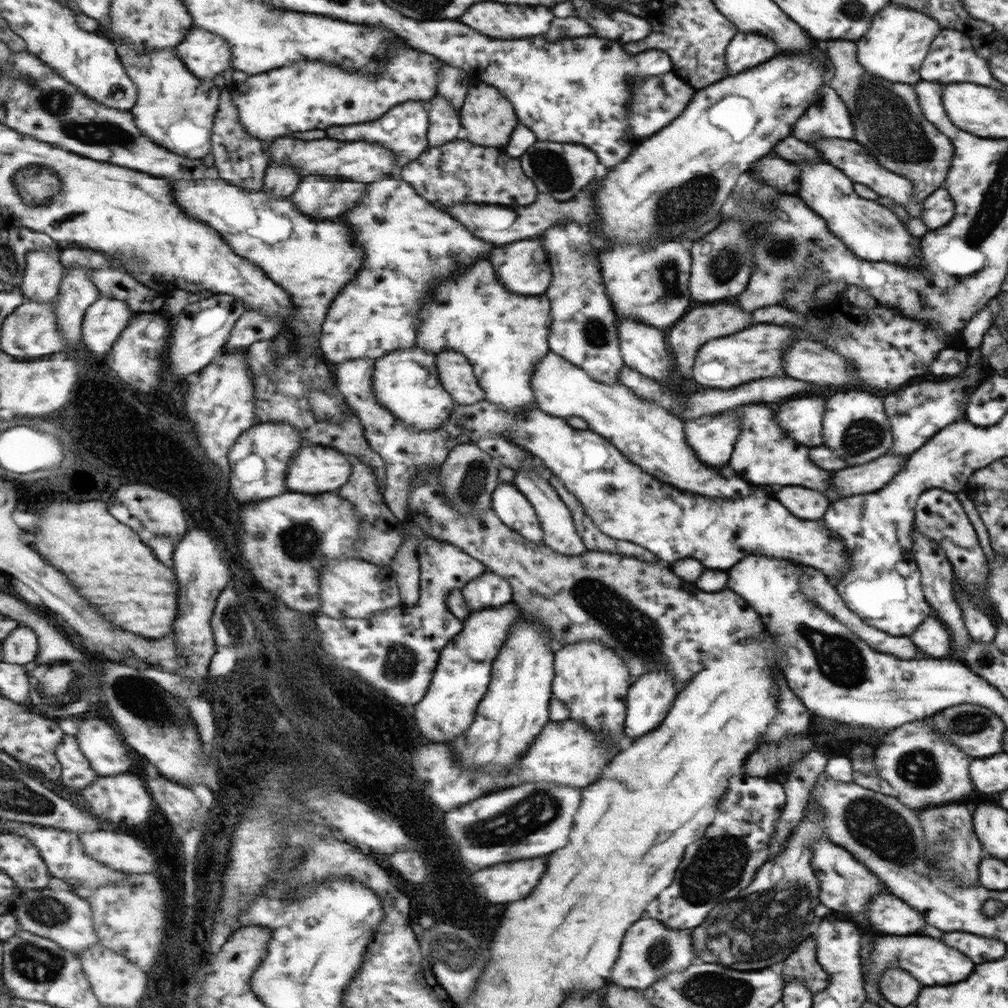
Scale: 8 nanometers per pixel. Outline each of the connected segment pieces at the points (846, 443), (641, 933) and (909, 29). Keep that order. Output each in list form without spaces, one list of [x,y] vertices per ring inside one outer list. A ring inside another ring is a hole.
[[[843,388],[827,398],[827,416],[823,416],[822,445],[830,448],[847,467],[868,463],[889,452],[893,443],[890,418],[886,415],[883,395]]]
[[[644,916],[625,932],[623,946],[619,951],[619,960],[615,960],[609,982],[623,988],[645,990],[663,974],[685,970],[691,963],[697,962],[694,947],[690,941],[688,929],[667,928],[658,920]]]
[[[886,4],[873,16],[873,22],[865,34],[854,41],[857,45],[858,63],[870,76],[891,83],[916,84],[920,81],[918,70],[925,62],[926,52],[934,36],[942,30],[925,12],[915,12],[898,4]]]

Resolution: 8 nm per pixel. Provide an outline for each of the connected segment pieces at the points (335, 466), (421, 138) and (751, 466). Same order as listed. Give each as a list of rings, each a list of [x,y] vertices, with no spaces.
[[[325,446],[301,448],[287,472],[287,486],[303,494],[335,492],[348,483],[351,473],[351,462],[339,450]]]
[[[411,100],[390,108],[389,112],[386,112],[386,114],[377,120],[353,124],[353,126],[347,125],[343,126],[343,128],[329,128],[329,130],[325,130],[325,132],[327,132],[329,138],[335,138],[335,140],[379,142],[379,144],[391,148],[391,150],[397,154],[397,166],[393,176],[399,176],[399,179],[401,179],[404,166],[417,160],[430,148],[430,140],[428,139],[428,135],[430,134],[429,102]]]
[[[743,406],[743,408],[735,408],[733,412],[739,416],[737,420],[739,420],[739,440],[735,440],[735,452],[731,452],[731,468],[735,468],[735,472],[739,474],[739,476],[743,476],[743,480],[747,480],[747,482],[751,482],[751,484],[779,484],[779,486],[805,486],[805,488],[815,488],[815,490],[819,490],[819,492],[825,492],[825,488],[829,488],[829,492],[832,489],[832,486],[830,486],[830,474],[832,471],[829,470],[819,470],[819,467],[814,462],[810,461],[809,457],[809,447],[803,446],[802,444],[799,444],[798,442],[793,442],[793,439],[789,436],[787,438],[786,432],[783,430],[779,430],[779,425],[777,425],[777,422],[775,422],[775,414],[773,414],[773,408],[774,406]]]

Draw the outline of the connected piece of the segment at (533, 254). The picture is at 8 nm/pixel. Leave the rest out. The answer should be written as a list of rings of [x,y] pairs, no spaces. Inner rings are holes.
[[[519,240],[515,244],[505,244],[499,248],[493,248],[491,252],[491,264],[495,264],[495,272],[499,272],[499,280],[507,284],[509,292],[515,294],[531,294],[531,296],[545,293],[545,288],[550,287],[551,270],[549,270],[549,260],[545,260],[545,250],[541,248],[539,240]]]

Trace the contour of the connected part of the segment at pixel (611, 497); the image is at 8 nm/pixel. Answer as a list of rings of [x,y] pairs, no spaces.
[[[372,358],[348,360],[337,365],[336,376],[339,390],[363,423],[370,447],[386,460],[388,475],[384,500],[395,516],[399,517],[399,520],[405,522],[409,518],[408,507],[414,476],[420,476],[419,472],[428,472],[432,466],[440,469],[456,446],[475,443],[487,434],[492,434],[523,446],[533,457],[539,459],[542,465],[559,479],[565,490],[578,500],[583,512],[596,525],[597,530],[611,538],[629,540],[633,544],[639,544],[639,546],[647,548],[649,552],[653,552],[659,560],[675,562],[681,558],[693,558],[705,569],[726,572],[740,563],[739,560],[745,556],[751,554],[772,556],[815,568],[826,576],[831,585],[840,579],[844,570],[847,570],[849,557],[844,551],[843,543],[829,532],[821,519],[799,520],[799,518],[791,516],[779,502],[765,498],[763,492],[757,492],[757,496],[743,496],[743,500],[737,500],[737,498],[727,500],[727,502],[711,500],[711,504],[709,504],[709,498],[705,498],[705,496],[681,492],[673,486],[659,482],[649,473],[643,472],[642,468],[635,463],[627,460],[606,438],[589,429],[571,428],[571,425],[567,425],[563,418],[541,412],[537,403],[527,404],[527,407],[522,408],[519,413],[503,413],[499,411],[496,404],[486,399],[477,404],[457,404],[451,419],[438,430],[411,430],[376,399],[376,394],[374,394],[375,365],[376,360]]]

